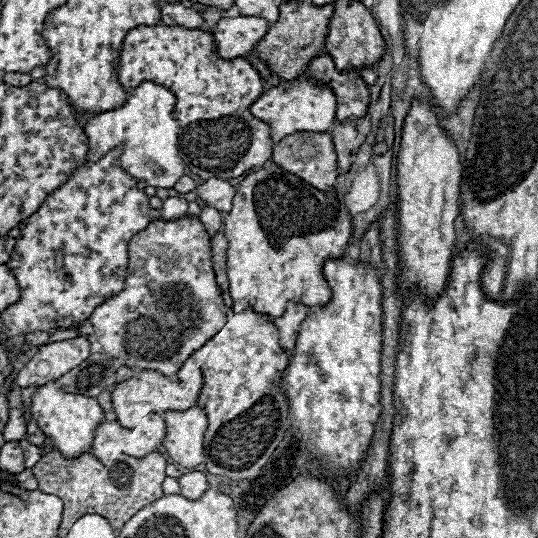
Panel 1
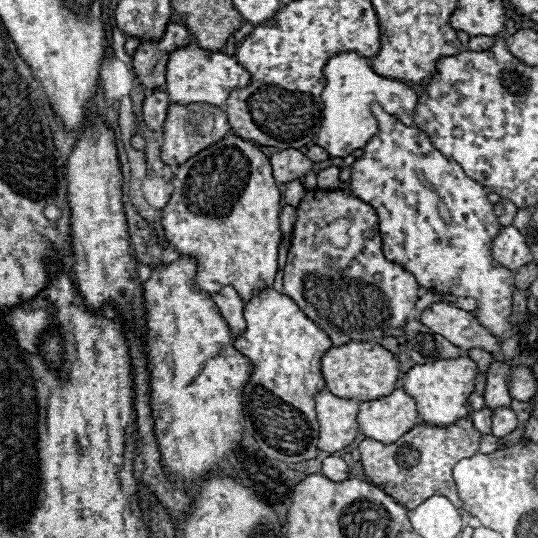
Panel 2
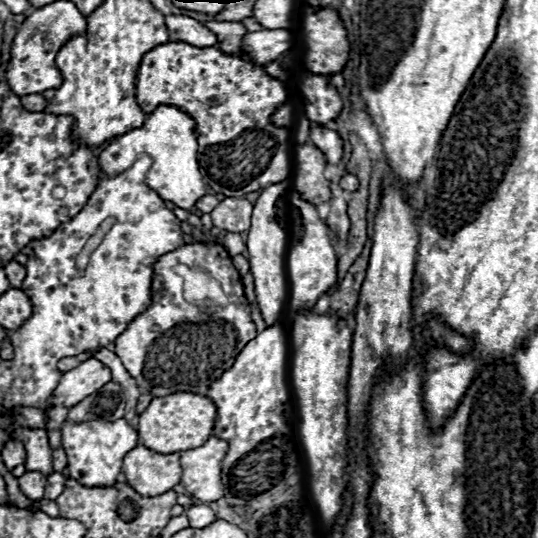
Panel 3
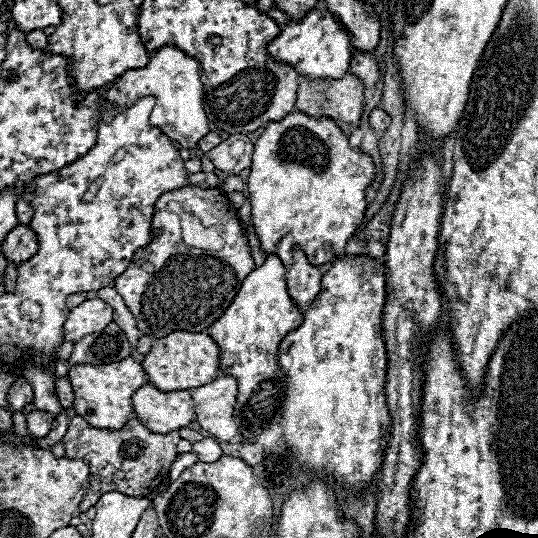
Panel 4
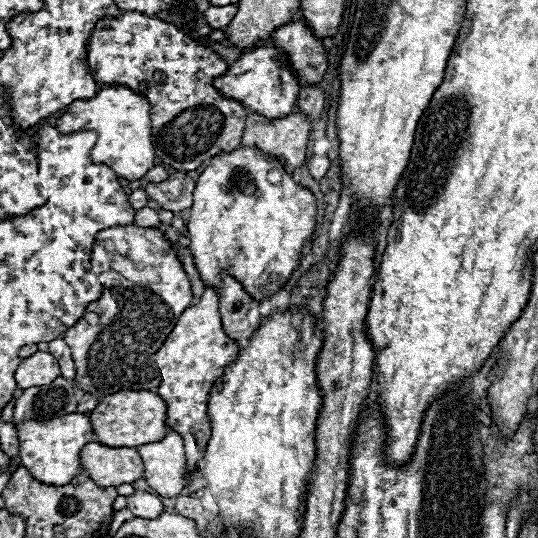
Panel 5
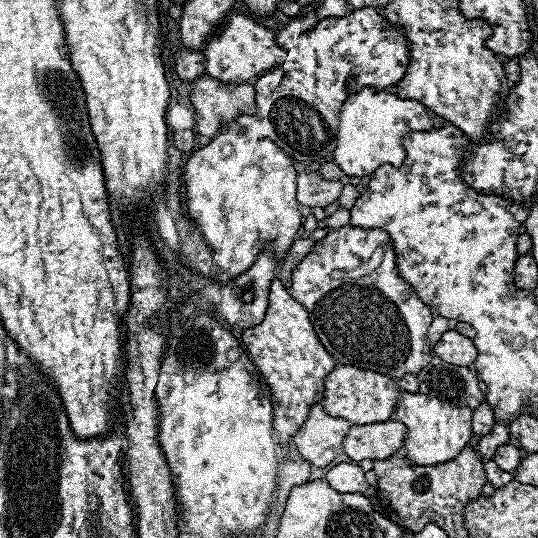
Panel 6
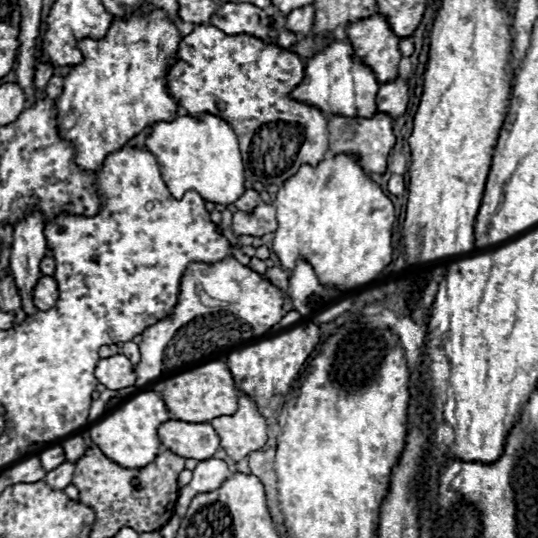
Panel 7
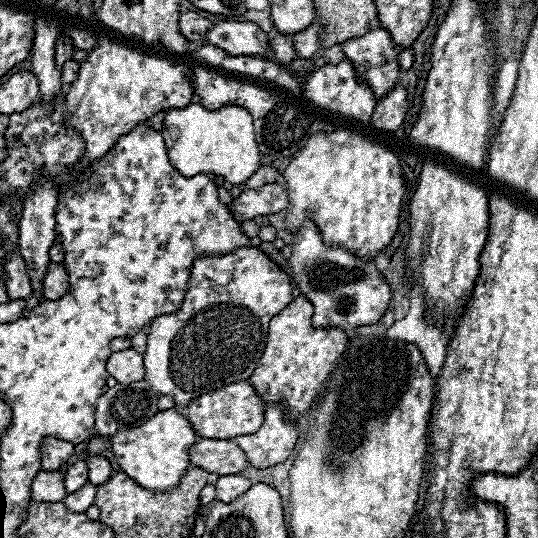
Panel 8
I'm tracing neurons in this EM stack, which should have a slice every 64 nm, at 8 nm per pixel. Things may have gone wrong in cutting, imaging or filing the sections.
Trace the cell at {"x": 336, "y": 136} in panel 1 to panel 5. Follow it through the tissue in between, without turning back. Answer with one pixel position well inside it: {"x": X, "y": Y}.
{"x": 313, "y": 98}

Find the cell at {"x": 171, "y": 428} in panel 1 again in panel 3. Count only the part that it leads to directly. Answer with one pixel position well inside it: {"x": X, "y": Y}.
{"x": 202, "y": 468}

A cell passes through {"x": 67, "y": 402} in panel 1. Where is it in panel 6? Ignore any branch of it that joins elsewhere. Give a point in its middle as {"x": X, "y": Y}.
{"x": 436, "y": 432}

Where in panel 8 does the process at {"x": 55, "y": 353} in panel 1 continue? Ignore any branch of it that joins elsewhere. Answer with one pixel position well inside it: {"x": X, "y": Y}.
{"x": 128, "y": 366}

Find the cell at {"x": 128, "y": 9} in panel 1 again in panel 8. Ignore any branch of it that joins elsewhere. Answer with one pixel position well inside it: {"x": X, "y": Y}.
{"x": 147, "y": 67}

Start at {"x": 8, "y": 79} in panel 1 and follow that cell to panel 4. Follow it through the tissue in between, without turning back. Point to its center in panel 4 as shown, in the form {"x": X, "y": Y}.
{"x": 37, "y": 39}

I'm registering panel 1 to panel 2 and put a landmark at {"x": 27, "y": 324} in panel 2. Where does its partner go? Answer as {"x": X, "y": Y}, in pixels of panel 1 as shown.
{"x": 496, "y": 326}

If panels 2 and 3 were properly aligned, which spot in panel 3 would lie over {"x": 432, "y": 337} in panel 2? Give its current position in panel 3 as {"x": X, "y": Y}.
{"x": 100, "y": 394}

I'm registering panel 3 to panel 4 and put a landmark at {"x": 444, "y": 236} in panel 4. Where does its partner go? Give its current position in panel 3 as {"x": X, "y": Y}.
{"x": 412, "y": 301}

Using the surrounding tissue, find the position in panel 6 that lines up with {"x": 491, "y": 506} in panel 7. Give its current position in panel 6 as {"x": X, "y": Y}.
{"x": 77, "y": 484}

